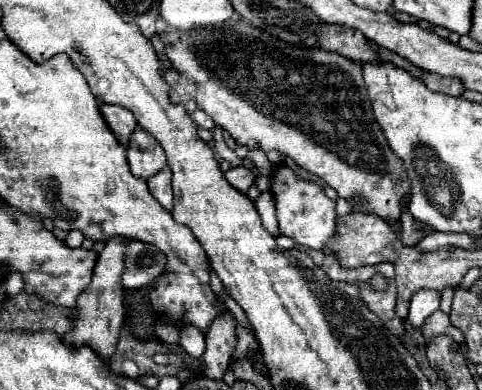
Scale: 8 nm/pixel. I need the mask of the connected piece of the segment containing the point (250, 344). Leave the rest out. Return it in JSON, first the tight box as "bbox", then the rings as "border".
{"bbox":[235,325,259,357],"border":[[[241,325],[237,327],[237,349],[235,349],[235,357],[245,357],[247,351],[257,351],[259,349],[259,343],[255,339],[255,335],[249,331],[249,329],[243,329]]]}

